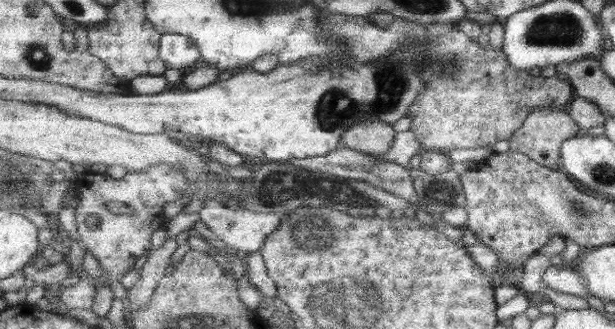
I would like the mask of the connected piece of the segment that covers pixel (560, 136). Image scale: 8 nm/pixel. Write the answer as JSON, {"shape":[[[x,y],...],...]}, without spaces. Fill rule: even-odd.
{"shape":[[[538,108],[527,116],[526,122],[509,139],[509,148],[516,152],[524,153],[542,166],[563,171],[560,147],[564,140],[576,136],[580,130],[578,124],[568,112],[560,108]]]}

